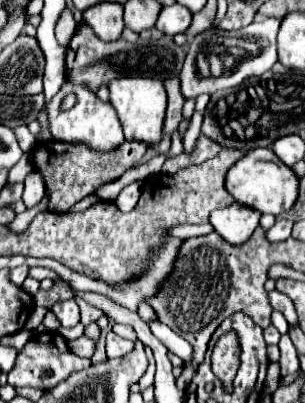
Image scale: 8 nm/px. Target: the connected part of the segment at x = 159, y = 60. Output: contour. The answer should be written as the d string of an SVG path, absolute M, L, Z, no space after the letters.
M80 22L76 34L72 36L66 48L66 72L72 82L84 82L92 92L100 88L100 84L108 84L112 78L120 76L148 76L158 80L176 78L182 70L186 58L186 48L178 46L172 36L162 36L158 40L138 40L126 42L122 38L112 42L102 42L88 24Z

